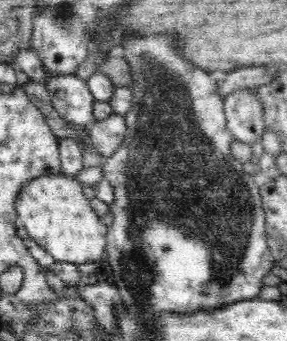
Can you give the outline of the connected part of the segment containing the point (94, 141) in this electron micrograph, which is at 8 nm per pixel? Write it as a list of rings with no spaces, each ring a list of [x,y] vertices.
[[[114,112],[109,118],[89,125],[87,131],[92,150],[97,154],[110,157],[125,140],[127,123],[123,115]]]

